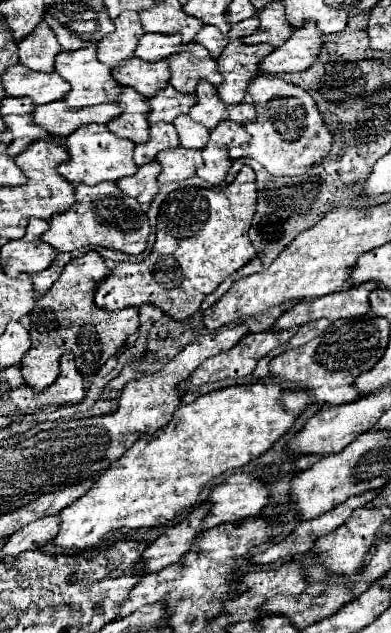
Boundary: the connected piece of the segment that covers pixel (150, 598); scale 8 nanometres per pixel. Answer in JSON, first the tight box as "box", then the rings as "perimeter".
{"box":[118,563,181,617],"perimeter":[[[175,563],[175,565],[169,565],[169,567],[161,569],[159,573],[147,573],[145,577],[141,577],[139,585],[131,591],[129,599],[121,605],[118,617],[127,617],[129,613],[137,611],[139,607],[163,599],[165,591],[169,589],[169,583],[173,579],[177,579],[179,569],[181,569],[181,563]]]}

